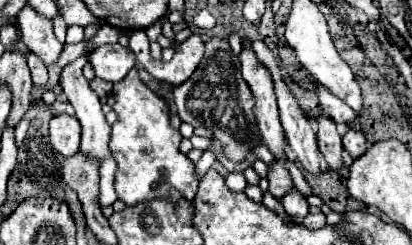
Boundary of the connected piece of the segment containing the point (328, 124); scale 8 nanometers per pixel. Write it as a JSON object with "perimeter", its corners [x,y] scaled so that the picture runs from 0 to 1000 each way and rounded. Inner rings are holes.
{"perimeter":[[[789,465],[769,473],[769,588],[794,678],[803,694],[823,694],[833,678],[828,555],[813,531],[813,498],[803,482],[789,482]]]}

